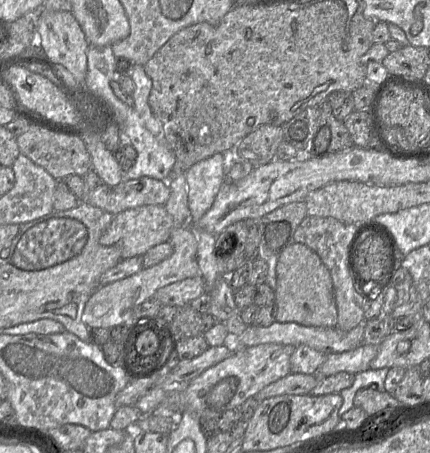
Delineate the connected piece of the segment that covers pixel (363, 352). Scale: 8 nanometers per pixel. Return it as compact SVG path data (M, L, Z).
M365 343L353 350L326 354L326 360L320 365L316 375L319 377L326 377L336 374L338 372L348 372L357 374L362 371L370 369L370 362L376 357L379 352L379 343Z

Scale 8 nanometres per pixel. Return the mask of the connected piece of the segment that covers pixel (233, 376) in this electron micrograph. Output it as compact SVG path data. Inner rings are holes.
M273 343L260 344L251 347L239 347L230 357L208 368L183 388L182 411L195 411L200 417L200 427L201 419L218 420L225 411L240 407L248 398L255 396L264 387L291 373L290 357L295 349L296 347L292 345Z

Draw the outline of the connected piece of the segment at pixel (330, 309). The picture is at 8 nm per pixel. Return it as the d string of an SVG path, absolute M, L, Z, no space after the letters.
M294 242L280 253L276 265L275 305L275 321L279 323L336 327L337 309L330 273L320 257L307 246Z

